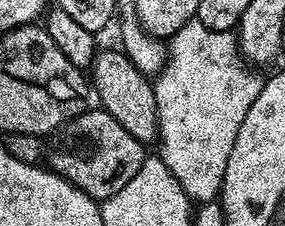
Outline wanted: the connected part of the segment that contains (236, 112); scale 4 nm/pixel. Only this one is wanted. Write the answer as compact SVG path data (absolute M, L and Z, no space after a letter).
M191 21L168 40L166 63L152 83L158 114L156 148L172 177L180 181L184 193L195 204L212 203L221 196L224 169L228 169L228 157L232 157L232 145L236 145L236 133L240 133L240 125L244 125L244 117L264 82L263 76L249 69L254 70L244 62L233 30L213 31Z

